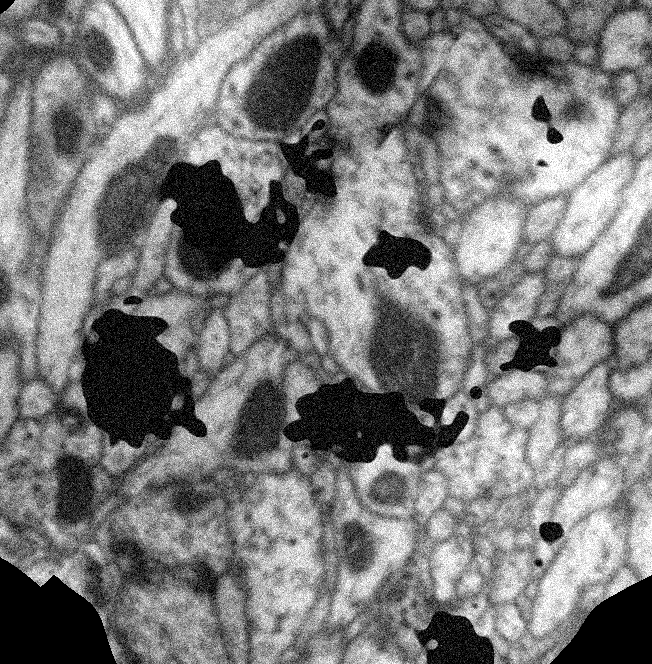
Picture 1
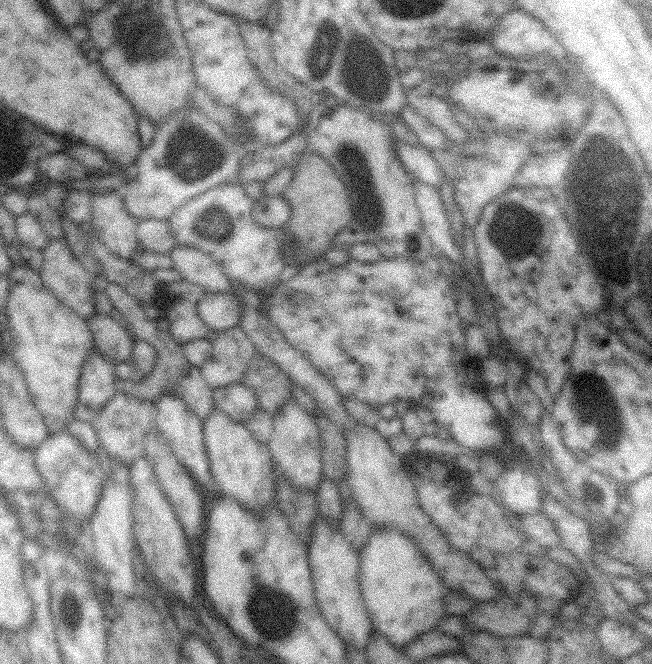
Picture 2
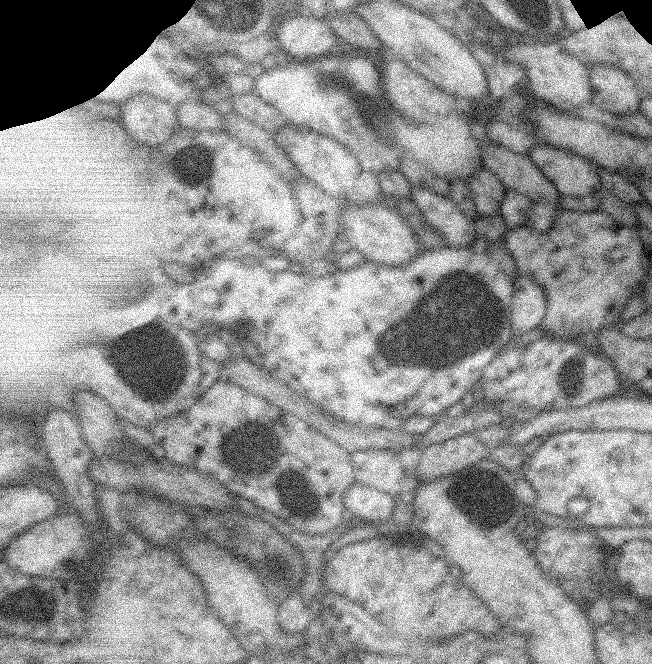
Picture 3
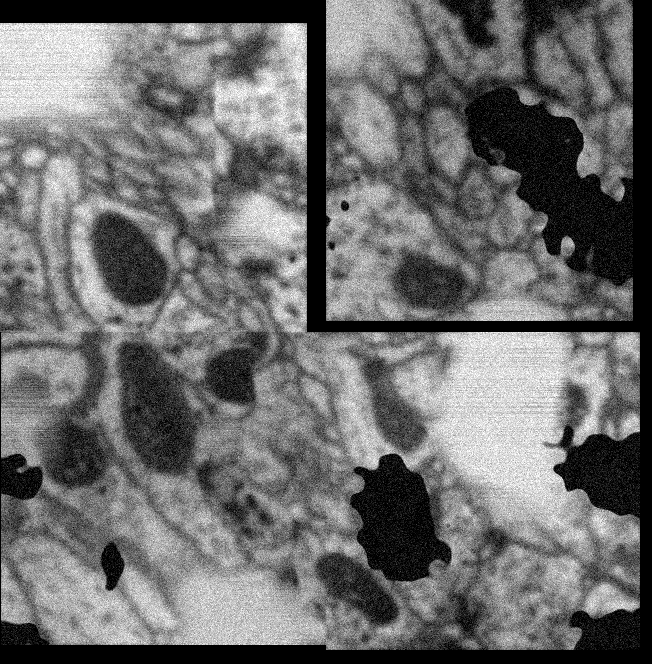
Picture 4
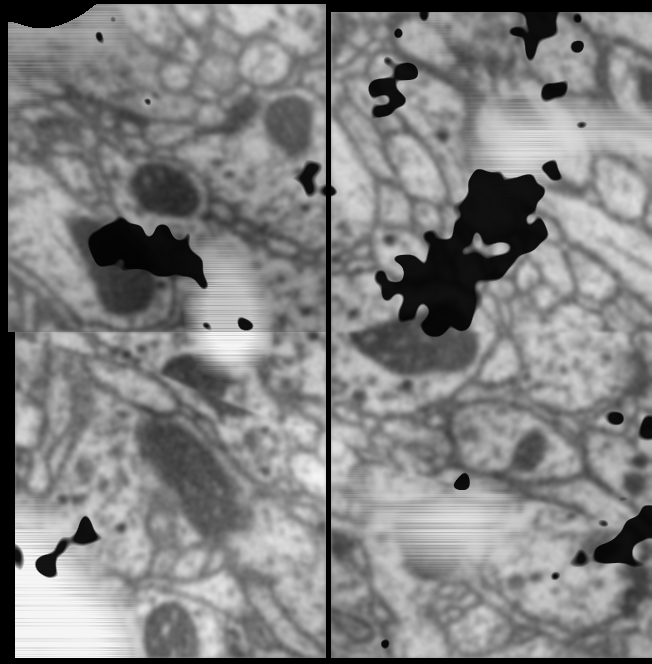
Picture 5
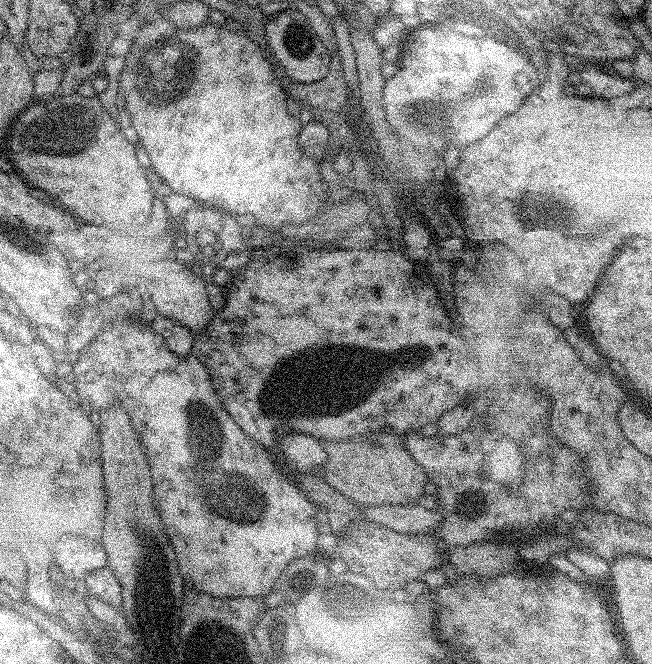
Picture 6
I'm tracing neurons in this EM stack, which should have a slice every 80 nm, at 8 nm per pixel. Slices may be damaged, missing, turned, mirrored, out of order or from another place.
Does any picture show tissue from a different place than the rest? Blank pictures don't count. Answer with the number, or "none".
6

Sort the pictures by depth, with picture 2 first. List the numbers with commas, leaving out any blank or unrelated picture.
2, 4, 1, 3, 5

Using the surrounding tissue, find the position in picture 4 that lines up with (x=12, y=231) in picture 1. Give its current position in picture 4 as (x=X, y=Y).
(x=124, y=544)

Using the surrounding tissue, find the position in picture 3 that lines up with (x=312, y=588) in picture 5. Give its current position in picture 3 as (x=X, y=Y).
(x=392, y=590)

